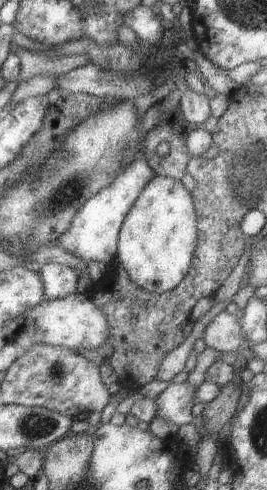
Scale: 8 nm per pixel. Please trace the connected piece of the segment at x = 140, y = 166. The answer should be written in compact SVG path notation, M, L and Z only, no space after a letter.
M146 155L137 156L127 168L114 177L113 182L86 200L72 218L69 228L59 235L58 245L63 251L80 258L83 262L103 262L107 266L116 256L117 235L124 214L131 208L138 192L155 175L149 168Z

